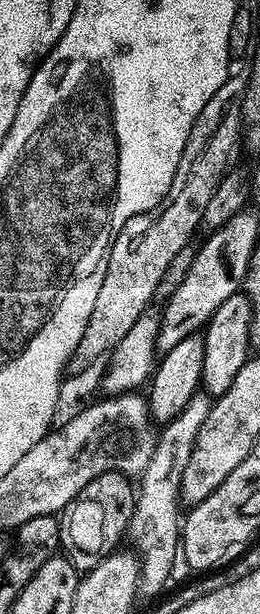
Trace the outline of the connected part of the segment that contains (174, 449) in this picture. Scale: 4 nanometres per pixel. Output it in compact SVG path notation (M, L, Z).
M195 393L193 399L189 399L185 411L181 411L181 415L162 426L155 443L153 459L149 459L149 465L138 478L135 510L131 516L131 526L127 528L127 537L131 541L130 548L137 554L138 594L142 598L153 597L159 592L162 594L168 588L167 580L171 577L171 568L174 567L175 557L177 561L177 554L181 549L181 475L185 471L185 463L189 461L197 431L201 429L201 423L205 423L212 404L212 398L206 393Z

